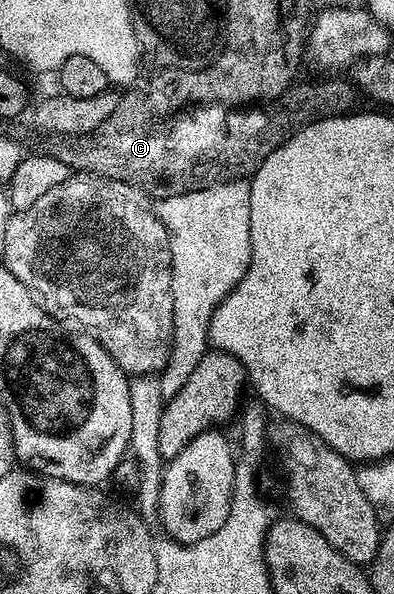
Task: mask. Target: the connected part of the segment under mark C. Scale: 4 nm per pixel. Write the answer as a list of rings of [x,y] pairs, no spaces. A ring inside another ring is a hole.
[[[339,75],[332,77],[335,77],[332,81],[292,84],[290,89],[283,92],[278,103],[268,104],[266,108],[228,107],[223,103],[207,103],[202,107],[184,108],[170,119],[151,110],[146,96],[139,94],[138,97],[135,93],[129,93],[133,91],[127,91],[120,96],[113,115],[109,115],[109,119],[101,123],[101,127],[97,127],[92,133],[82,133],[80,137],[56,136],[48,140],[51,142],[45,145],[45,151],[53,159],[61,159],[61,163],[68,165],[72,171],[136,185],[152,199],[185,195],[189,191],[201,191],[214,185],[225,185],[229,181],[242,181],[254,175],[263,160],[273,151],[277,151],[277,147],[285,144],[298,129],[321,119],[342,117],[344,113],[352,112],[356,108],[355,100],[361,97],[360,90],[350,80],[343,78],[342,81]]]

